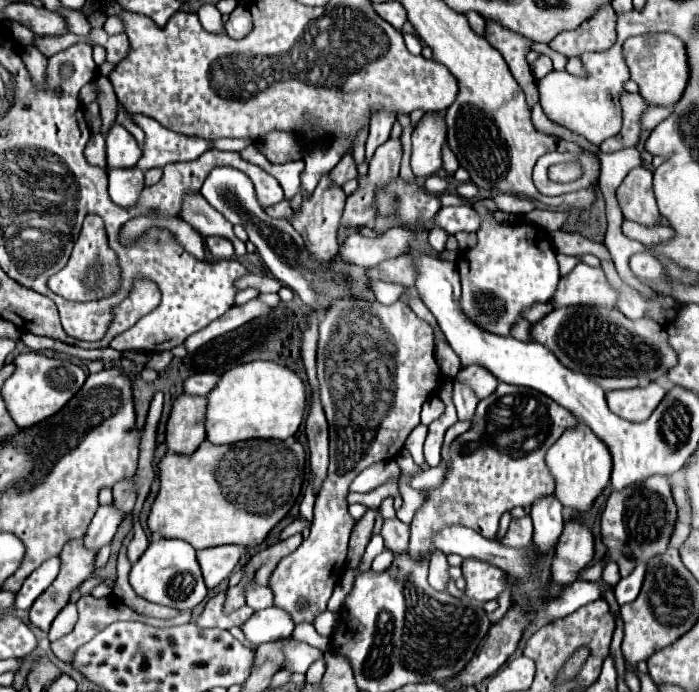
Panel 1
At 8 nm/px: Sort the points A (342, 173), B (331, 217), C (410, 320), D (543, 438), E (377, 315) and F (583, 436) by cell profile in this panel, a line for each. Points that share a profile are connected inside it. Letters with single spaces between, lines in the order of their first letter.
A
B
C E
D
F

